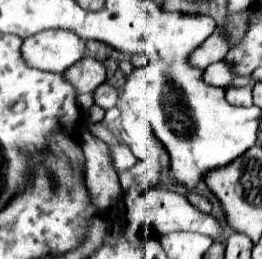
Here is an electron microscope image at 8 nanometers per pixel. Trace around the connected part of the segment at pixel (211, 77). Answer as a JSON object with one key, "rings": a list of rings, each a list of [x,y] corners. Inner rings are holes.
{"rings":[[[214,62],[204,70],[204,82],[210,86],[228,86],[236,76],[232,70],[228,70],[226,62]]]}

